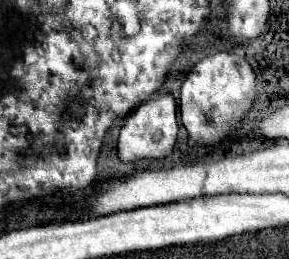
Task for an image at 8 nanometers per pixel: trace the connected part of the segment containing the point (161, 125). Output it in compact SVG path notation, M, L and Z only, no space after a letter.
M158 93L154 99L136 107L128 117L118 137L118 155L122 161L136 161L142 157L160 159L172 153L178 137L178 121L176 121L176 101L172 93Z

